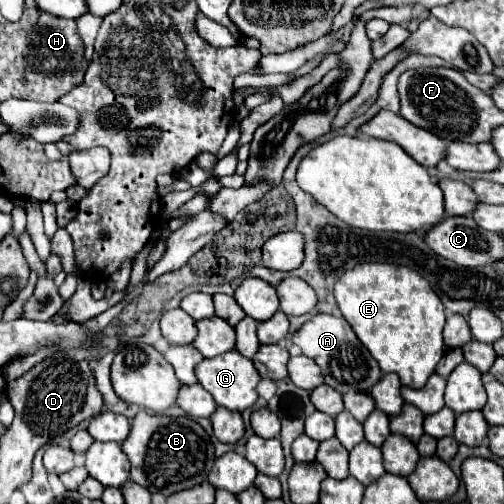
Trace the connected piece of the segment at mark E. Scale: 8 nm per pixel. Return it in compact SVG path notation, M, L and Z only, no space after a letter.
M363 262L335 282L335 300L385 374L397 372L401 384L409 388L421 388L427 382L445 354L445 306L421 274L399 264Z

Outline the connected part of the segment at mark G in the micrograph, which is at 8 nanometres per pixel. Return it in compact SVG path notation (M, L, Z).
M231 350L227 354L215 356L211 360L203 360L199 366L195 366L195 374L199 384L215 398L215 402L227 410L233 412L243 412L245 408L251 408L259 394L257 394L257 384L261 376L257 374L253 362L249 358L243 358L237 350Z

